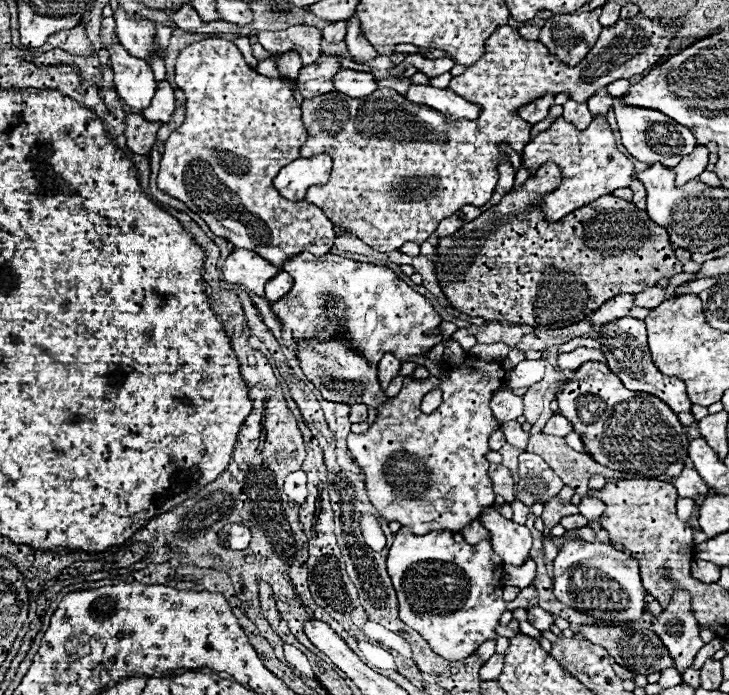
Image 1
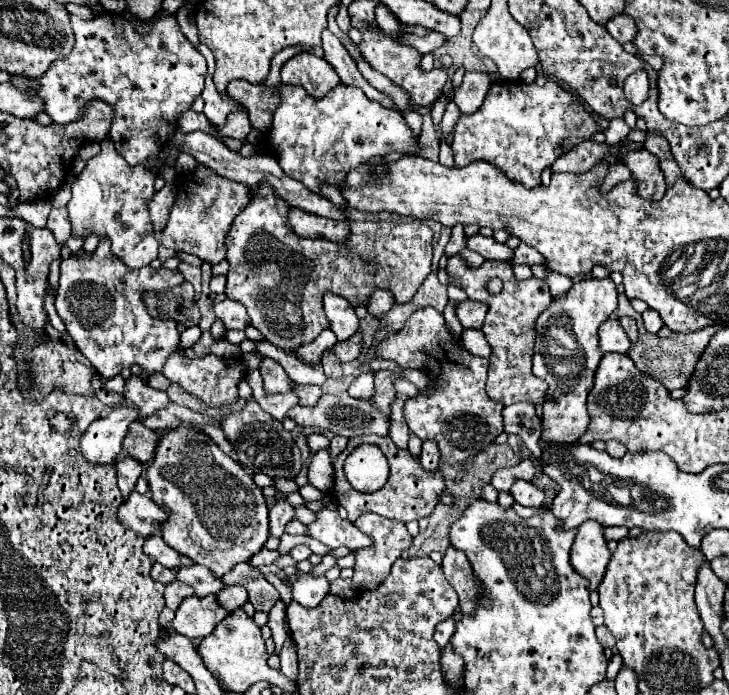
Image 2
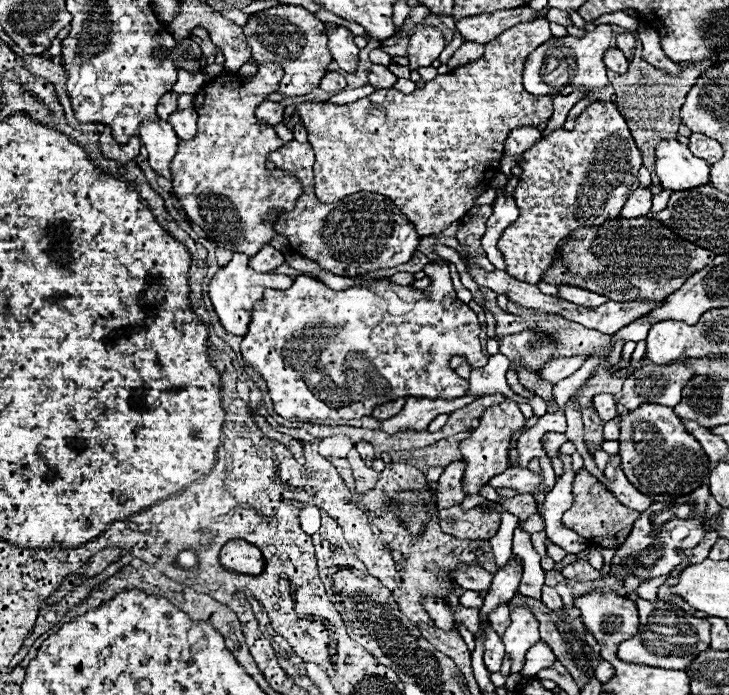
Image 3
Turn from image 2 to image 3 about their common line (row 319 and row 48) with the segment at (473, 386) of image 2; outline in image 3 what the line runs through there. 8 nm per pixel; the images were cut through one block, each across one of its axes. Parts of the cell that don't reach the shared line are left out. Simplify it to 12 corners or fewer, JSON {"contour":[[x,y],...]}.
{"contour":[[420,28],[408,46],[408,68],[438,60],[446,42],[436,28]]}

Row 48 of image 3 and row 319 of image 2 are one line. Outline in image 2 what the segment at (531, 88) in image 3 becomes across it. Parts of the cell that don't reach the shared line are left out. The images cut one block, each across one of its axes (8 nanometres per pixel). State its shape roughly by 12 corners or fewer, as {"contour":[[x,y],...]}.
{"contour":[[610,278],[574,282],[538,316],[542,440],[572,444],[616,310]]}

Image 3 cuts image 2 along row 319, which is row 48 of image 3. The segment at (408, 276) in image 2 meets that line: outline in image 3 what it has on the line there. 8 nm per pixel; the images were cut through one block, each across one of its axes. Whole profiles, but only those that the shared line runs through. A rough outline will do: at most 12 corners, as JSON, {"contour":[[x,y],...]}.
{"contour":[[302,6],[250,14],[256,64],[278,62],[284,98],[318,88],[332,62],[324,22]]}

